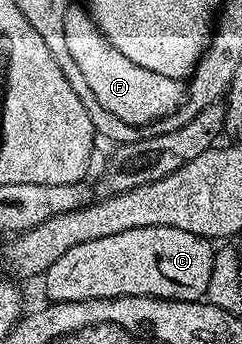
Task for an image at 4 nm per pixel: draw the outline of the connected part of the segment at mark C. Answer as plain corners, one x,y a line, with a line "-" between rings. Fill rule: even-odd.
125,229
125,233
117,233
113,237
97,237
97,241
85,241
85,245
73,245
73,249
61,253
61,257
49,265
49,269
41,276
41,282
44,293
48,295
46,298
53,303
113,297
153,297
194,303
204,298
213,259
212,244
193,233
185,233
185,229

